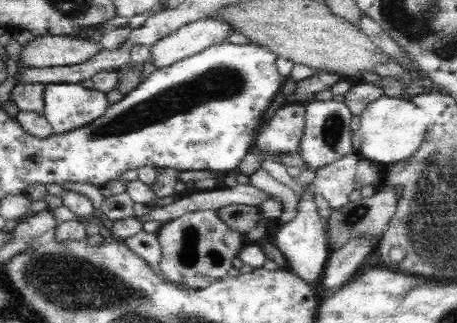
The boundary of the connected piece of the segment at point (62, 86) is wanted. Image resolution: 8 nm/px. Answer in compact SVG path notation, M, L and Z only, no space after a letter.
M53 83L44 90L43 116L52 125L54 133L66 134L76 127L86 126L87 123L98 119L108 109L107 95L94 88L86 88L78 83Z

